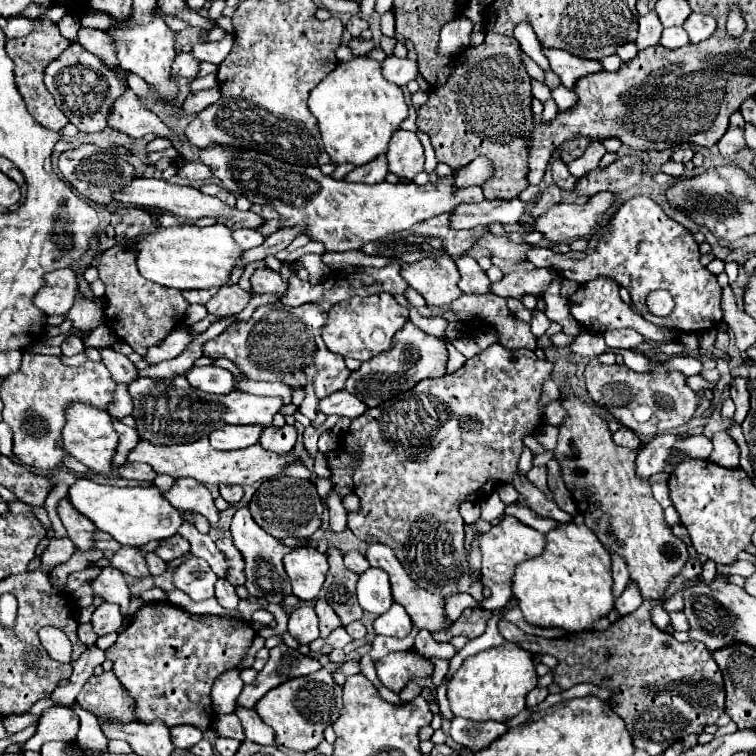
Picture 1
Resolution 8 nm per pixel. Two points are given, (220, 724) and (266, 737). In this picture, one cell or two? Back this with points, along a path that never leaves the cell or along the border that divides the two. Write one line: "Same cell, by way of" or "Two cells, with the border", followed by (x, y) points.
Two cells, with the border (235, 713), (236, 716), (238, 716), (238, 718), (240, 719), (240, 722), (242, 723), (245, 739)

